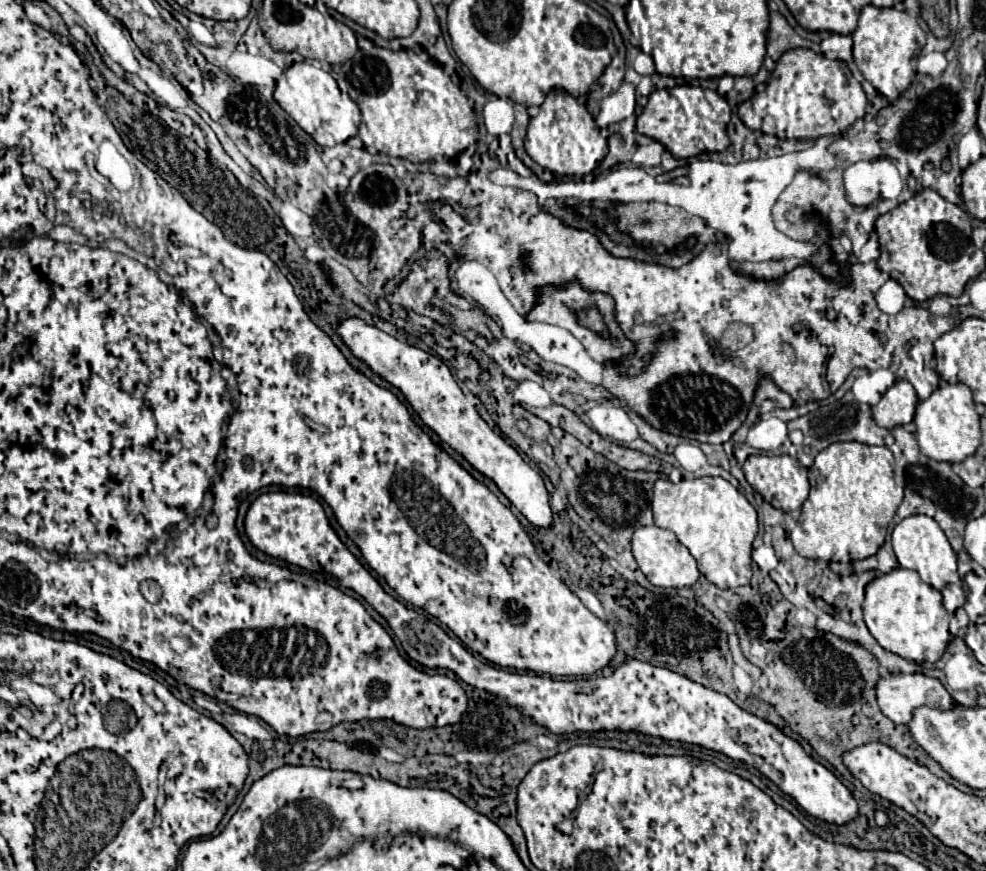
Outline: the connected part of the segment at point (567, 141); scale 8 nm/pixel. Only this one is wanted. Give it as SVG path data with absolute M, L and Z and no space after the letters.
M550 90L540 112L530 118L524 146L534 162L560 176L584 176L598 168L608 154L606 138L600 134L586 106L562 90Z

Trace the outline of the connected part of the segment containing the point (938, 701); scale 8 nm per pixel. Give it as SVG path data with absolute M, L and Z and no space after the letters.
M892 674L890 678L880 678L876 696L882 712L896 724L908 724L912 720L912 712L920 706L938 708L938 710L950 710L954 706L950 692L940 684L940 680L924 674Z

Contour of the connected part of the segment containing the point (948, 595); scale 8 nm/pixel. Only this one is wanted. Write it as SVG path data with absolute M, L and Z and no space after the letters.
M948 584L942 590L942 596L944 596L944 608L948 610L950 616L956 612L956 608L964 606L964 602L966 602L966 594L964 594L962 586L958 586L958 584Z

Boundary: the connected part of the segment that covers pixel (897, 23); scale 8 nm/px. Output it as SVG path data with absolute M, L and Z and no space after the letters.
M866 6L860 12L858 28L852 34L854 40L854 64L862 76L890 102L894 102L912 82L918 54L926 44L926 34L916 18L894 8Z

